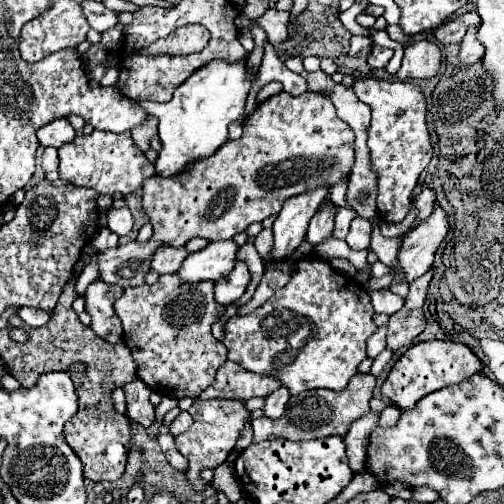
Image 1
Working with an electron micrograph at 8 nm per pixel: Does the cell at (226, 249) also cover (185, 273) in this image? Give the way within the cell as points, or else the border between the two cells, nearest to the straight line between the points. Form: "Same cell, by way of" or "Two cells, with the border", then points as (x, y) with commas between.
Same cell, by way of (205, 256)

